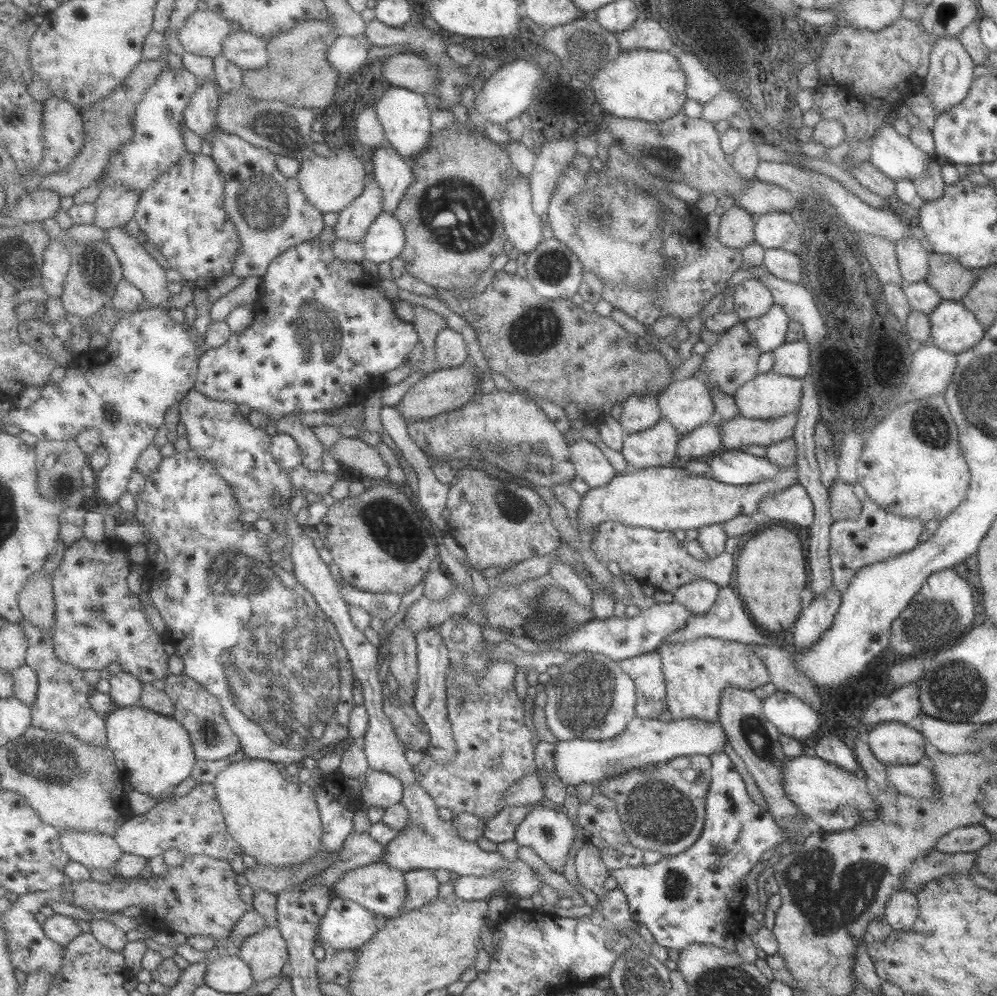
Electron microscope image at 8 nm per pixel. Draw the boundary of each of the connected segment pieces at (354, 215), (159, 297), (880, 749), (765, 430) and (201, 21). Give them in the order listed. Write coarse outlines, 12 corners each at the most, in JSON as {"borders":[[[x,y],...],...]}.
{"borders":[[[380,182],[340,214],[338,239],[364,244],[385,211]],[[124,226],[107,233],[152,307],[172,300],[168,269]],[[882,722],[868,746],[884,764],[925,760],[926,739],[902,722]],[[797,412],[720,423],[722,450],[768,447],[793,436]],[[198,9],[179,37],[187,51],[223,54],[232,23]]]}

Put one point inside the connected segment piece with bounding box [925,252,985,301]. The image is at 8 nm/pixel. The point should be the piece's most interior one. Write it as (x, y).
(947, 276)

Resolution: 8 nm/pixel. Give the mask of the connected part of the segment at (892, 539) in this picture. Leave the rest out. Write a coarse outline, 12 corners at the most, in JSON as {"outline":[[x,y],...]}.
{"outline":[[870,497],[833,521],[828,556],[840,595],[863,566],[906,554],[926,531]]}

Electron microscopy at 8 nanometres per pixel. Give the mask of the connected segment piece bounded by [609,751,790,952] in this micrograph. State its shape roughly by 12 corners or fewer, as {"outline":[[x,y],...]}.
{"outline":[[711,754],[700,838],[609,873],[667,950],[736,951],[746,877],[788,833]]}

